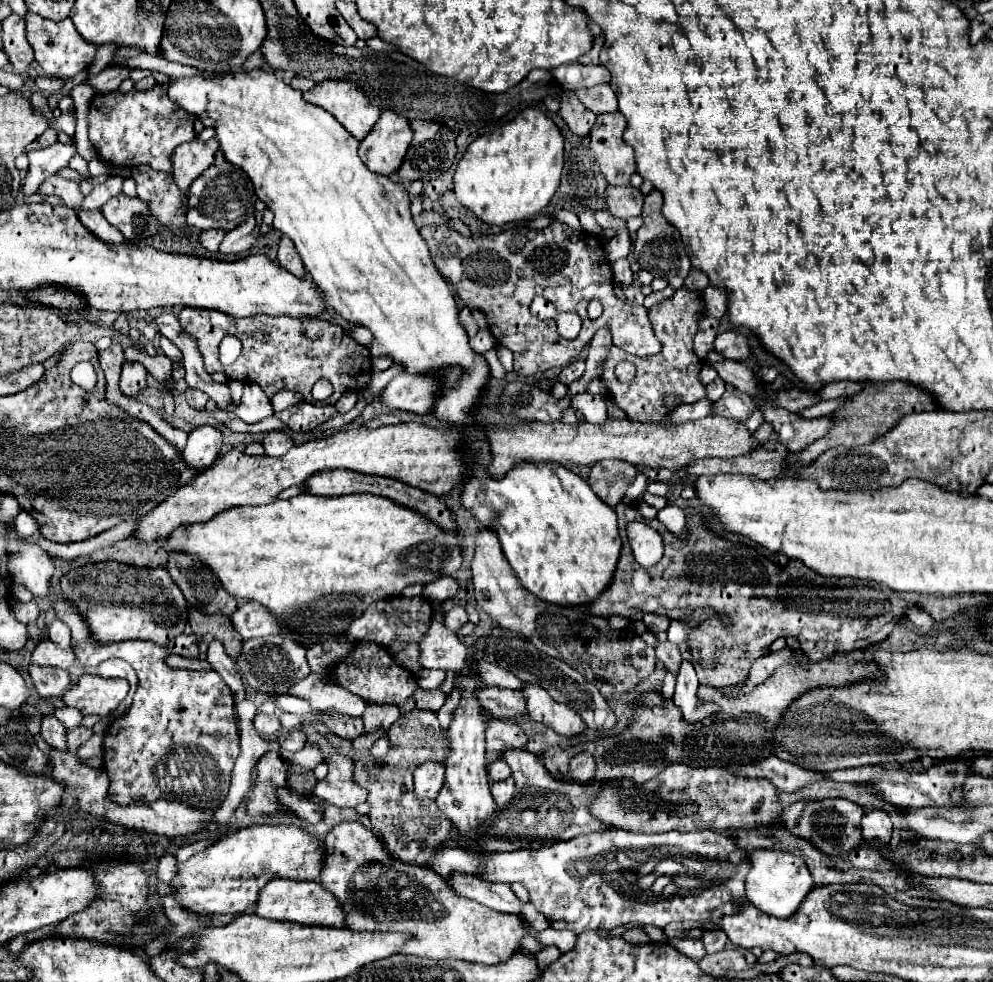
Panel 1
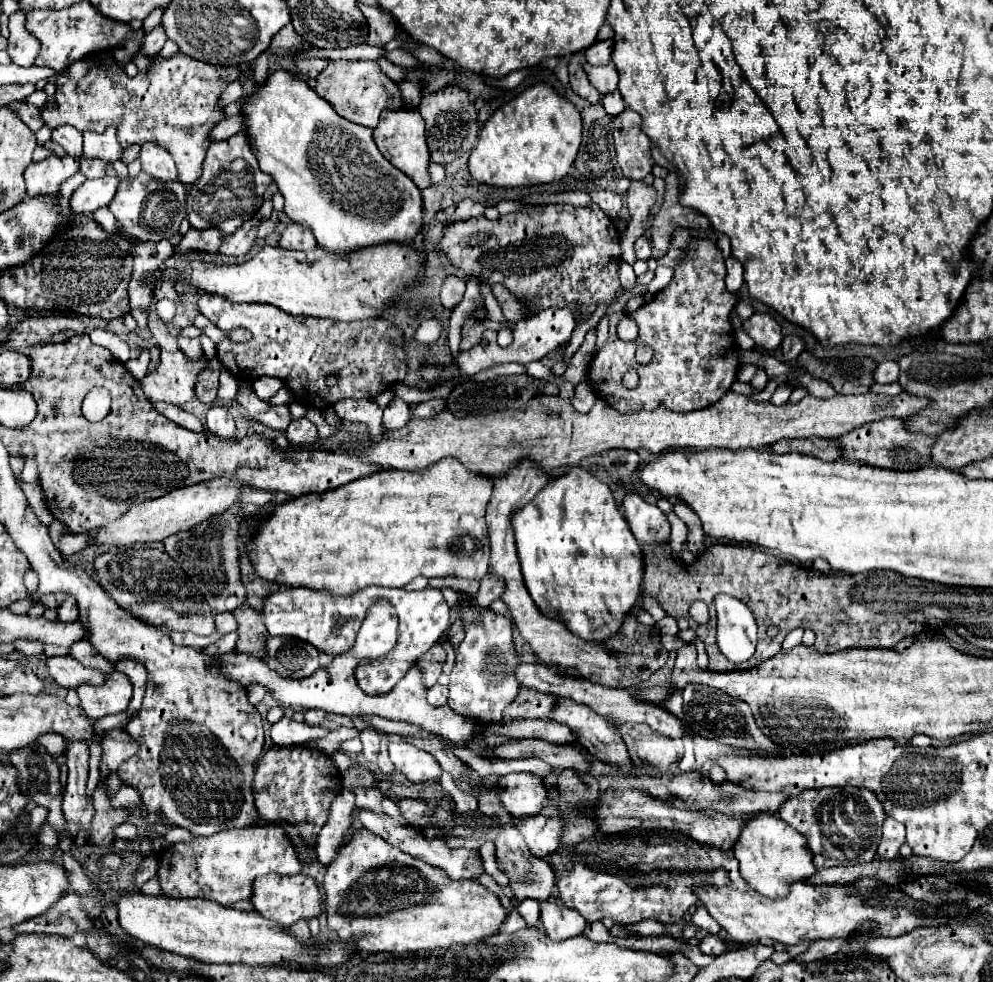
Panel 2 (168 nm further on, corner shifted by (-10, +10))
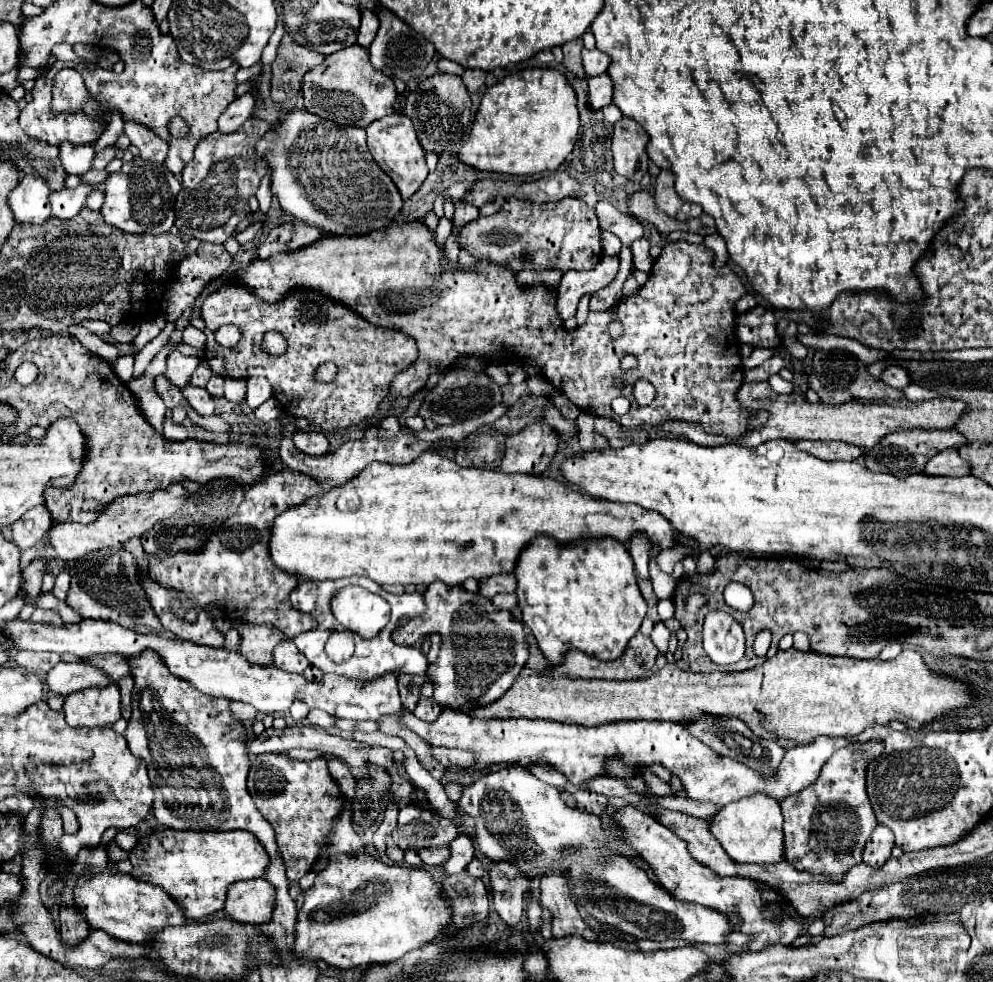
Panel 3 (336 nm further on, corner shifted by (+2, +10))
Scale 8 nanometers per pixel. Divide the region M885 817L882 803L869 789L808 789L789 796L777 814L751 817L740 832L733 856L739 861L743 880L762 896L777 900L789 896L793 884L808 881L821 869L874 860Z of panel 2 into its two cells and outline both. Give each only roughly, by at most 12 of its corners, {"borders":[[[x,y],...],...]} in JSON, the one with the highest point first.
{"borders":[[[853,786],[801,791],[777,815],[818,870],[874,860],[887,817]],[[759,813],[735,843],[743,880],[787,897],[817,874],[806,837]]]}

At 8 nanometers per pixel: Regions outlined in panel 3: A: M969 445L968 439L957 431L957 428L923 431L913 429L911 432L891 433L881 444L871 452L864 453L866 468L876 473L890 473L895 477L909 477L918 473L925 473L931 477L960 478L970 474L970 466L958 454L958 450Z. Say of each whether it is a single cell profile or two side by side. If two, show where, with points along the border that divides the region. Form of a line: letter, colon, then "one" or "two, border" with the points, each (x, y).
A: two, border (957, 450), (955, 448), (947, 448), (944, 451), (938, 452), (924, 465), (923, 472)

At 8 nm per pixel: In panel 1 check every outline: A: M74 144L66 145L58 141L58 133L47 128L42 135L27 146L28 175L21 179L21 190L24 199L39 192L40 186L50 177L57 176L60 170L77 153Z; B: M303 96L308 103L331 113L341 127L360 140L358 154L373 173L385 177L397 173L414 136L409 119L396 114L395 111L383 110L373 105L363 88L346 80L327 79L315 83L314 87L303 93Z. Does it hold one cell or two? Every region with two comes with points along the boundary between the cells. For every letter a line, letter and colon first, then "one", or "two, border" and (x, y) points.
A: two, border (58, 142), (53, 142), (44, 148), (27, 151)
B: two, border (383, 110), (372, 126), (361, 141)

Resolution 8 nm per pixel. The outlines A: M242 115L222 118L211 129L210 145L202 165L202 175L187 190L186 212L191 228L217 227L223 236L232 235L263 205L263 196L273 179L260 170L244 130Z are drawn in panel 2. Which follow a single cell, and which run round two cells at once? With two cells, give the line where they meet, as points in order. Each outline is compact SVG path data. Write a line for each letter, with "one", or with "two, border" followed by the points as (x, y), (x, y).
A: two, border (243, 130), (239, 130), (228, 138), (211, 142)

